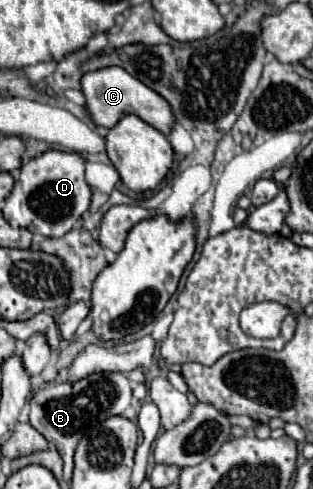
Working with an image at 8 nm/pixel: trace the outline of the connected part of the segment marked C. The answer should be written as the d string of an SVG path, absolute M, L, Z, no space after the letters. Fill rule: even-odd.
M105 67L99 71L85 73L81 79L81 87L87 99L87 111L99 127L115 127L119 119L123 119L129 113L141 117L145 123L153 125L165 135L169 135L169 131L175 125L175 115L173 115L171 105L157 91L149 89L139 79L131 77L123 67Z

